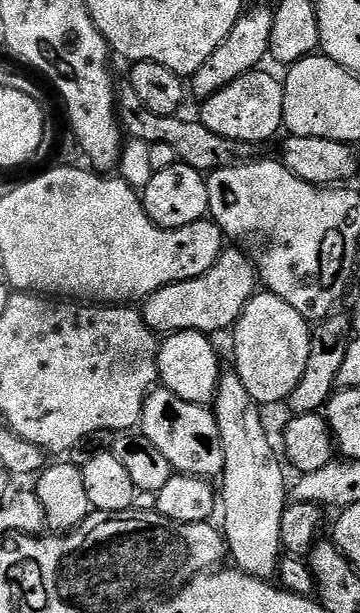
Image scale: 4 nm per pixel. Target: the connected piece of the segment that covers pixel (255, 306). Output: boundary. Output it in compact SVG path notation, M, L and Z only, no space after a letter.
M256 292L250 303L243 308L243 314L233 326L235 333L235 365L241 383L249 387L249 395L258 401L260 406L286 402L305 367L309 363L311 350L312 326L307 325L308 318L299 313L285 299L276 293Z

